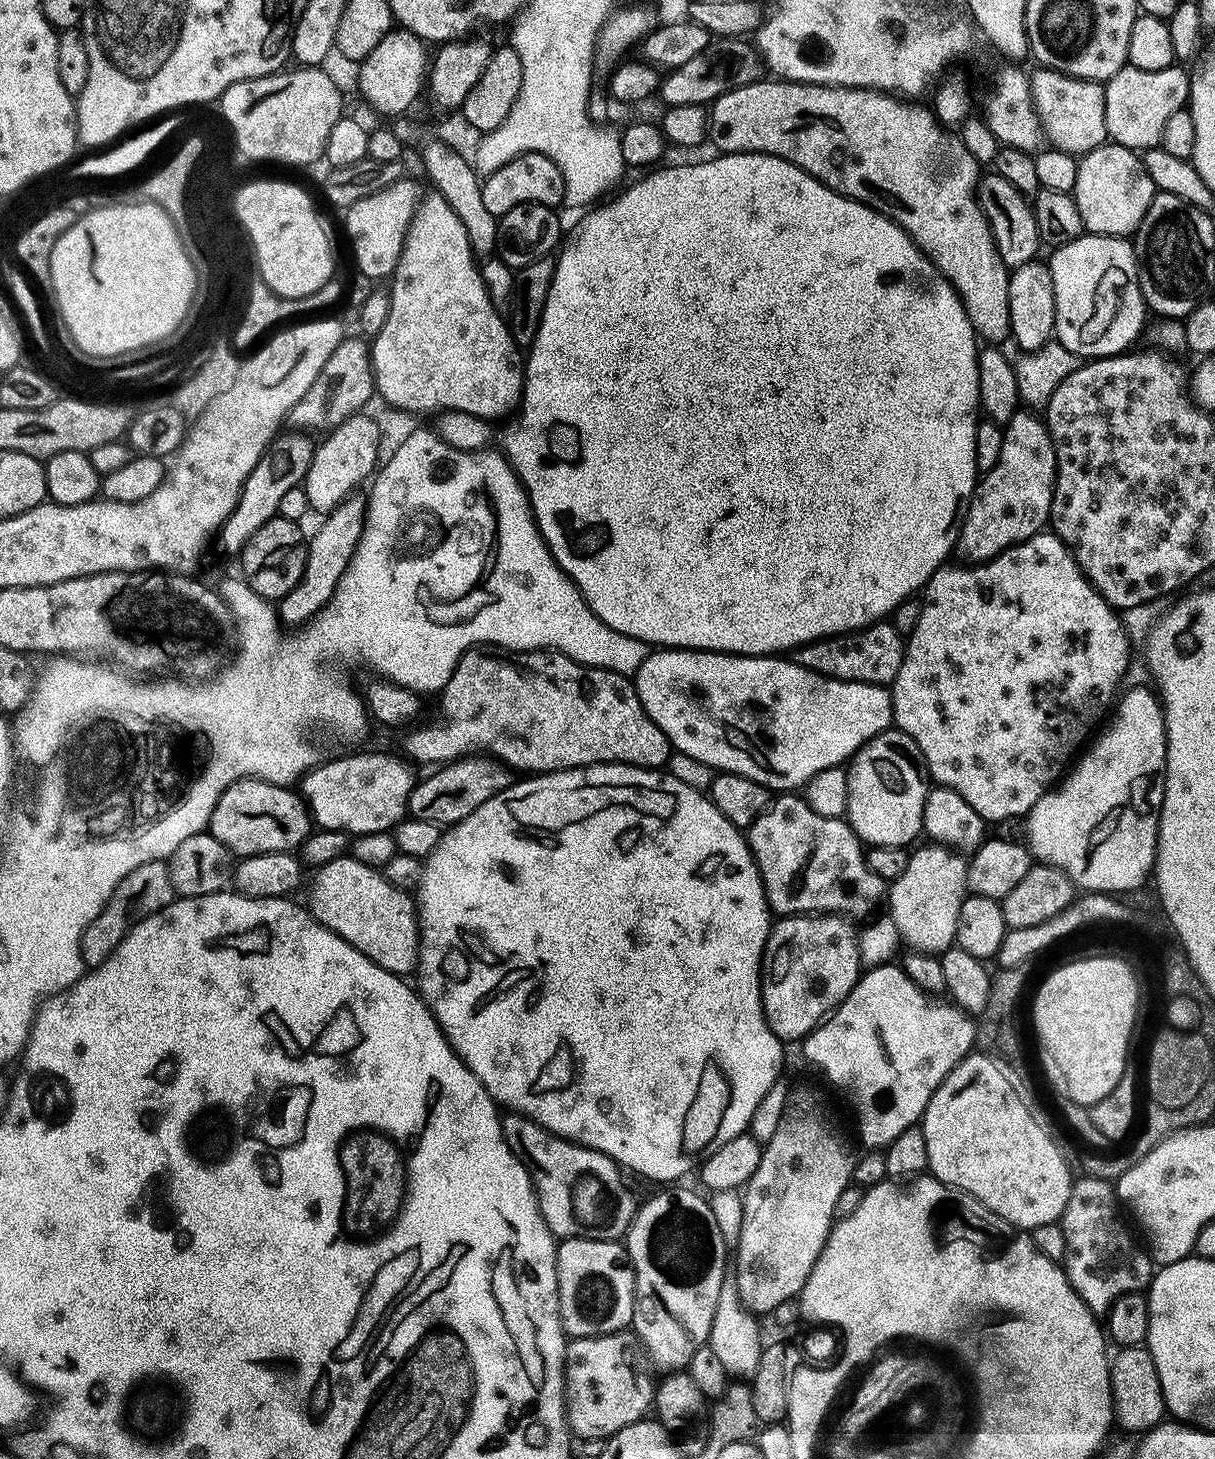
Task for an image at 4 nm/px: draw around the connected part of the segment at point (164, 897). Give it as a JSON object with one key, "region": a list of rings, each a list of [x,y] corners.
{"region":[[[165,861],[142,862],[142,866],[130,870],[130,874],[126,874],[126,878],[122,878],[122,882],[118,882],[114,894],[110,894],[110,898],[98,914],[98,918],[94,918],[94,922],[90,922],[90,926],[86,926],[86,930],[82,934],[80,949],[85,969],[102,966],[102,962],[106,962],[106,958],[110,958],[110,954],[114,954],[114,950],[123,942],[129,930],[138,926],[138,922],[150,918],[150,914],[171,904],[173,900],[177,899],[177,896],[177,892],[171,884],[170,870]]]}

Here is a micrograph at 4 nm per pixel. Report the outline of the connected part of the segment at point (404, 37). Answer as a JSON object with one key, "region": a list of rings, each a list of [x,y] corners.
{"region":[[[399,26],[393,27],[391,32],[370,50],[370,54],[359,65],[360,92],[364,100],[376,112],[381,112],[387,118],[395,118],[407,113],[408,107],[420,96],[420,87],[426,84],[426,77],[430,72],[430,52],[427,52],[425,41]]]}

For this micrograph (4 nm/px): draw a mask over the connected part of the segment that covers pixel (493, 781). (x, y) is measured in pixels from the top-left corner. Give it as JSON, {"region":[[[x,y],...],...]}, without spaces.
{"region":[[[487,754],[462,756],[448,764],[439,765],[428,777],[417,779],[408,799],[407,815],[413,820],[425,820],[441,826],[462,822],[482,802],[490,802],[494,794],[506,790],[510,783],[510,769],[501,760],[494,760]]]}

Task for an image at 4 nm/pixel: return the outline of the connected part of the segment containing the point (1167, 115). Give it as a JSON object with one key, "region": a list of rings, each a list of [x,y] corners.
{"region":[[[1126,66],[1104,84],[1108,140],[1133,150],[1161,147],[1168,123],[1190,100],[1190,76],[1180,66],[1166,70],[1138,70]]]}

